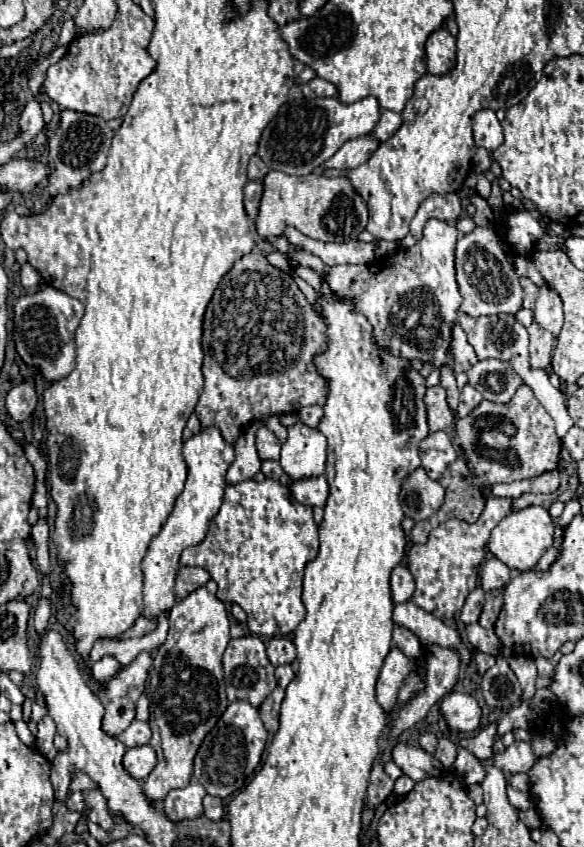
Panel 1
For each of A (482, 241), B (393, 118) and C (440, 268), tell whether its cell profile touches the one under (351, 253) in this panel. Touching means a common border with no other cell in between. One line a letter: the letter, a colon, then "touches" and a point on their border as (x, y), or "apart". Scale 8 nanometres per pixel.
A: apart
B: apart
C: touches (333, 265)

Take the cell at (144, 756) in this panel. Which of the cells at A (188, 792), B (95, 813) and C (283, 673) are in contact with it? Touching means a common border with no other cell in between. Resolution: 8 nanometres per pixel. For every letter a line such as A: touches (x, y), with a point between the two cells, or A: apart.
A: apart
B: apart
C: apart

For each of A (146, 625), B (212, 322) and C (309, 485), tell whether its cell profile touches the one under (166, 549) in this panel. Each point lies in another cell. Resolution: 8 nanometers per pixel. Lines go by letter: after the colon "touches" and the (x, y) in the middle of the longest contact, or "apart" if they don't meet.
A: touches (148, 616)
B: touches (220, 433)
C: apart

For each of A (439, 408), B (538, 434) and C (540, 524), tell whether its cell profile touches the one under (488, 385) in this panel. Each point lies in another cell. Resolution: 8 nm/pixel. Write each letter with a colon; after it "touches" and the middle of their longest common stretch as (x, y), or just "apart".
A: apart
B: touches (507, 401)
C: apart

